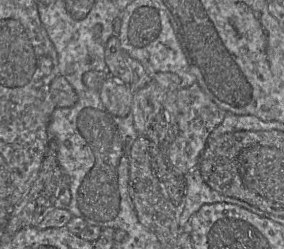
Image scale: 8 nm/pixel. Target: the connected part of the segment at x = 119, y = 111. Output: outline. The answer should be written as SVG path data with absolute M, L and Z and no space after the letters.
M108 75L99 89L99 96L107 111L115 116L124 117L131 113L133 93L127 84Z

